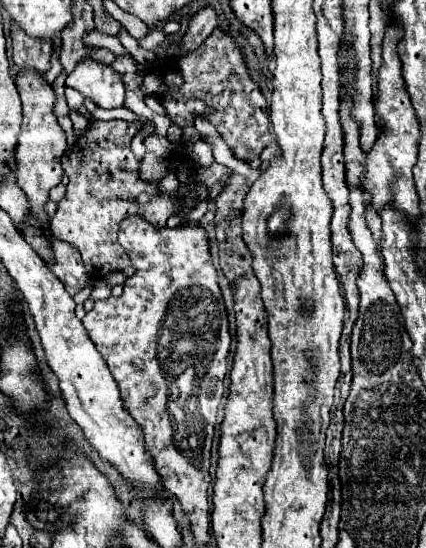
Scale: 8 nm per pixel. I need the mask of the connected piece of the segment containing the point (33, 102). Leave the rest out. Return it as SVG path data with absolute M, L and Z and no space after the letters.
M24 67L18 71L16 75L16 87L20 93L20 101L22 101L22 111L24 111L24 121L22 121L22 129L18 135L18 145L16 145L16 177L18 177L18 185L26 191L26 197L36 213L34 221L30 221L30 225L22 227L24 239L32 245L34 251L40 253L42 259L52 259L52 251L48 241L42 235L42 225L48 225L50 217L44 211L44 203L48 201L48 191L58 185L62 181L62 167L60 167L60 157L66 151L68 143L66 143L66 133L62 131L62 127L56 121L54 115L54 105L56 105L56 91L54 87L46 81L44 73L32 69L32 67Z

